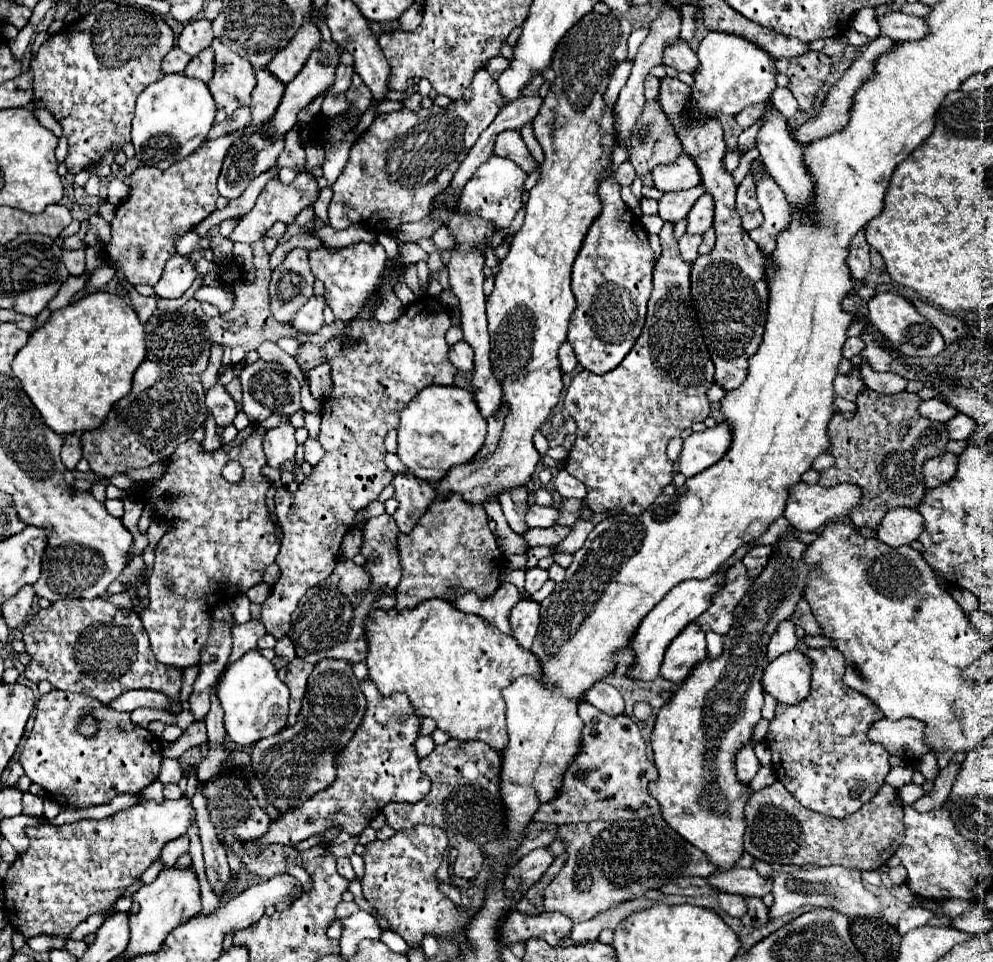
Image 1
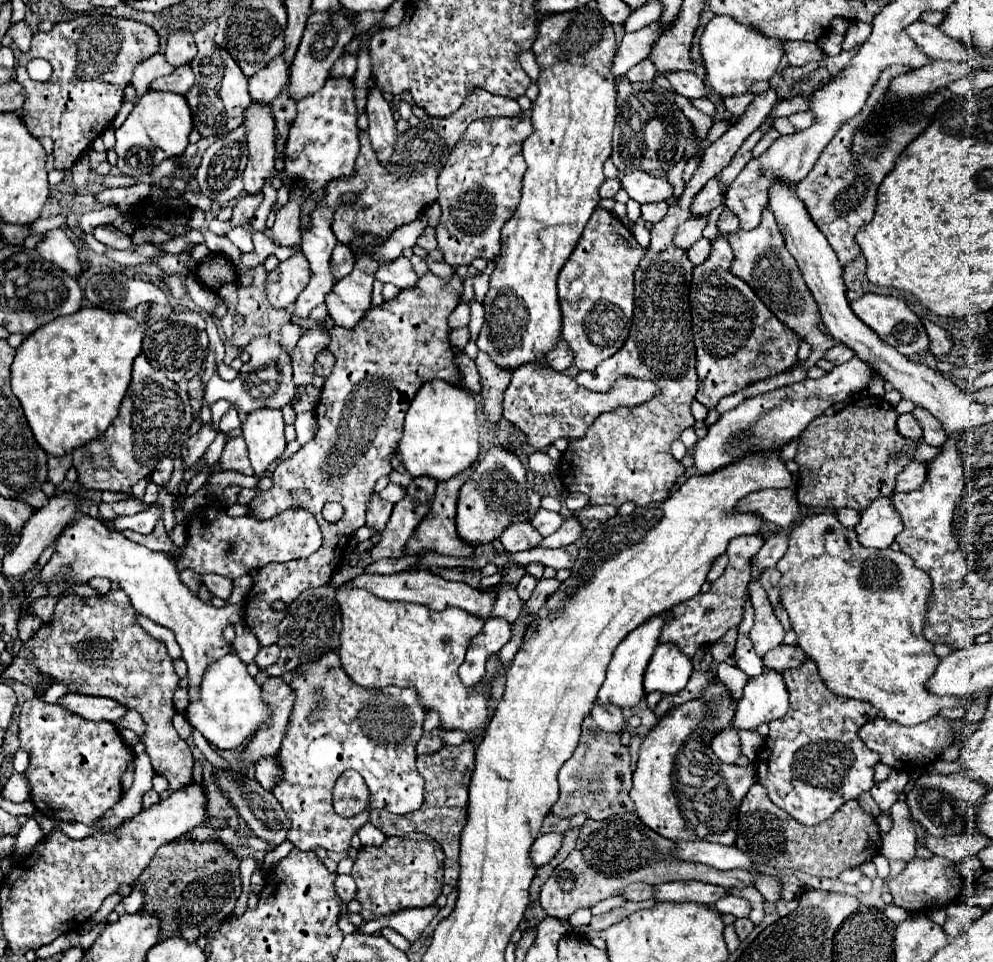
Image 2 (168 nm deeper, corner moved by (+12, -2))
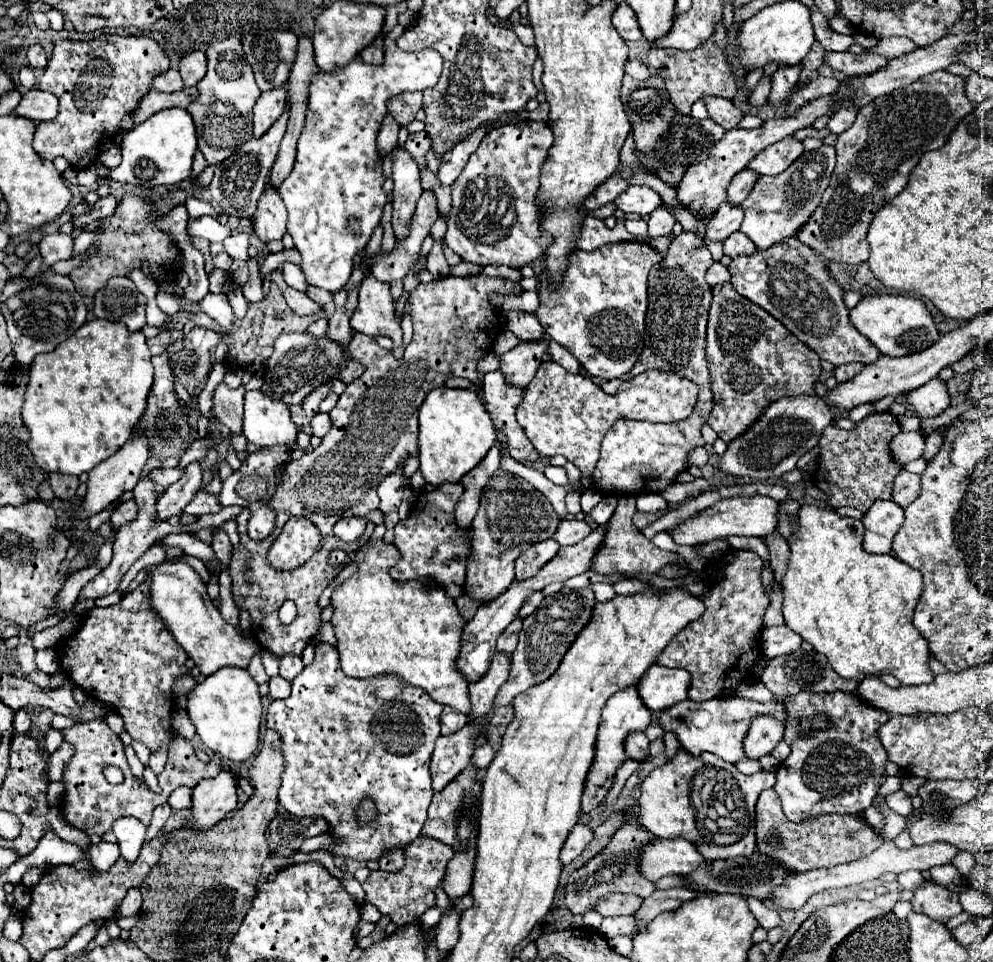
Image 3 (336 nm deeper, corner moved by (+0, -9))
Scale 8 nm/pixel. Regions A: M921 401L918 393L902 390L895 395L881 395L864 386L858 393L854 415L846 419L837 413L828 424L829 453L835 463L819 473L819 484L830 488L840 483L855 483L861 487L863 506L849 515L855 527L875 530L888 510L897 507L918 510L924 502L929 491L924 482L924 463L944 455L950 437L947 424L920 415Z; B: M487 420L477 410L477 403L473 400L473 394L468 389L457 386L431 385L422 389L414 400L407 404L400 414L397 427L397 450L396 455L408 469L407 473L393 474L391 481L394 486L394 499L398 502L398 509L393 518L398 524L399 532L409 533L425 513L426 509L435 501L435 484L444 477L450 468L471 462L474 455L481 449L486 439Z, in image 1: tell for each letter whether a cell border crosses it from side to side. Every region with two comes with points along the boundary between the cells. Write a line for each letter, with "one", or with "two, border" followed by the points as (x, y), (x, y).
A: one
B: two, border (407, 473), (411, 473), (421, 481), (429, 482), (434, 486)

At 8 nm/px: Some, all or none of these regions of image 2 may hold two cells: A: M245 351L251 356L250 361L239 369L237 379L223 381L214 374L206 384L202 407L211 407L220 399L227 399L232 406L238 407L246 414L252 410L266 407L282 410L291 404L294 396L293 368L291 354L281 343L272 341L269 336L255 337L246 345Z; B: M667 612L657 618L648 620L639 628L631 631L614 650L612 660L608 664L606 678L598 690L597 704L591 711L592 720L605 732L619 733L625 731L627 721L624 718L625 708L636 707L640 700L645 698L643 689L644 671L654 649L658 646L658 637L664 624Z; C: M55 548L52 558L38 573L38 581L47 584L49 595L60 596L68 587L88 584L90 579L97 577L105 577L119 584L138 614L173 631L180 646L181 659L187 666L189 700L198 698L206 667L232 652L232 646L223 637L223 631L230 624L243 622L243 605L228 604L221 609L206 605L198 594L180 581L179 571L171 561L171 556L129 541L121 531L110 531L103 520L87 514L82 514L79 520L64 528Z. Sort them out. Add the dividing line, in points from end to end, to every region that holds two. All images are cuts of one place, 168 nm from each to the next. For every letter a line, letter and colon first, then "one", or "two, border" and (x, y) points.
A: one
B: two, border (597, 704), (610, 703), (622, 710)
C: one

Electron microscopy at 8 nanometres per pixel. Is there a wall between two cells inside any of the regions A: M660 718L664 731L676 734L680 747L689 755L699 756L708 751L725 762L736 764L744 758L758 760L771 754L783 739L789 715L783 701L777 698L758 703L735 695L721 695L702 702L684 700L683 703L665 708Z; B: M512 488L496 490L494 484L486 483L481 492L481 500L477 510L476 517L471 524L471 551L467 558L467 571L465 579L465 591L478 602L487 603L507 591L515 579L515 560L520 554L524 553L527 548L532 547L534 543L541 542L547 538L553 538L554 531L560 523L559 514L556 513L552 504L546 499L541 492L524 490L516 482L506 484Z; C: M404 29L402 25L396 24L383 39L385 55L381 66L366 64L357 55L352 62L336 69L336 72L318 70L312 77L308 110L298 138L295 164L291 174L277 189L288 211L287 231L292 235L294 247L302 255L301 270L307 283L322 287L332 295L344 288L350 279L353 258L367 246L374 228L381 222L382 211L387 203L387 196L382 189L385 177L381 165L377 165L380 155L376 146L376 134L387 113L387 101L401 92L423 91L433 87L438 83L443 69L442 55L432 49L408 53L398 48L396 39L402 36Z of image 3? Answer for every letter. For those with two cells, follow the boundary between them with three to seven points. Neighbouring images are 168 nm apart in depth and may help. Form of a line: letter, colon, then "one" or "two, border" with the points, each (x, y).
A: two, border (785, 724), (770, 712), (756, 715), (749, 723), (742, 741), (747, 757)
B: one
C: one

